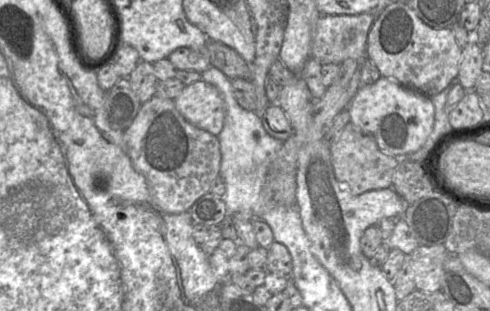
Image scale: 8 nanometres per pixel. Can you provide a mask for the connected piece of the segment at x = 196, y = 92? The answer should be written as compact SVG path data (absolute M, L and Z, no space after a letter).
M202 79L184 88L175 99L183 117L194 126L218 136L224 127L226 105L219 89Z

